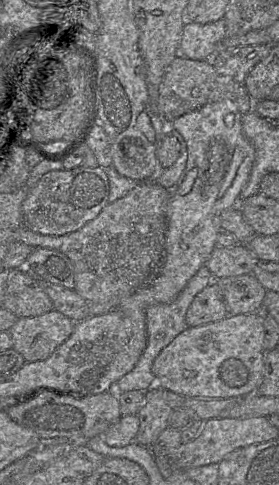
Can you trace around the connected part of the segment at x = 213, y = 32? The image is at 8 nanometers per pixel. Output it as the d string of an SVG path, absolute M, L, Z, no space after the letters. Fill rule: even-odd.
M224 18L207 24L185 22L179 44L179 54L198 61L211 61L222 48L225 38Z

